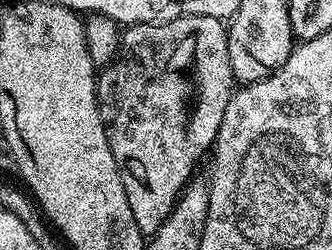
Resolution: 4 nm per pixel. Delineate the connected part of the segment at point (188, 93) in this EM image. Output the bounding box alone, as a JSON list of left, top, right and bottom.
[97,16,235,234]

